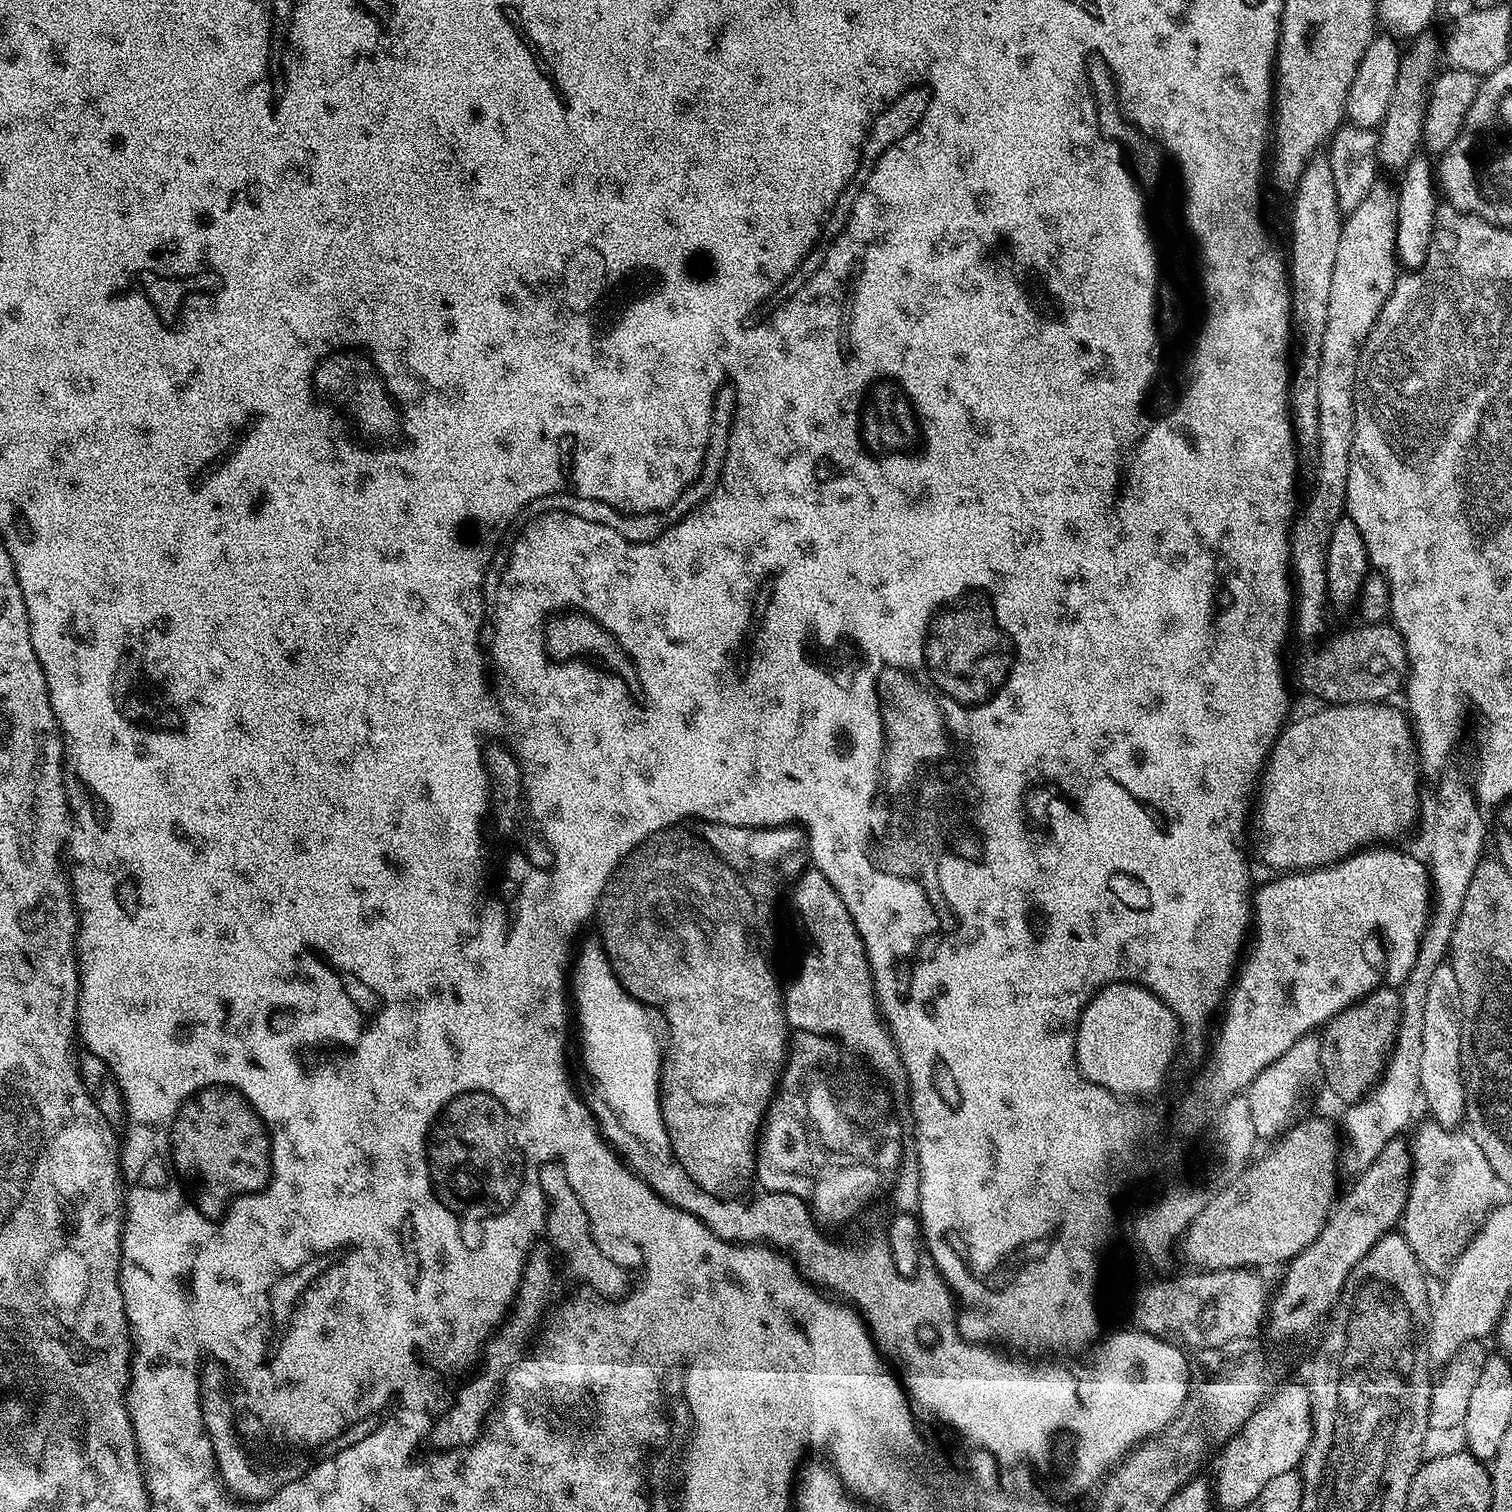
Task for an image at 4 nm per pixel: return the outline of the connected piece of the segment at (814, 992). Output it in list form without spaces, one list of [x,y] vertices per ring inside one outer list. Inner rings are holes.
[[[805,870],[795,881],[790,895],[803,908],[804,924],[808,924],[808,932],[812,932],[808,964],[804,964],[800,980],[792,984],[792,992],[786,993],[788,1016],[792,1016],[792,1024],[800,1024],[800,1028],[836,1028],[836,1032],[840,1032],[848,1044],[856,1044],[856,1048],[868,1052],[868,1056],[876,1060],[879,1069],[886,1072],[895,1087],[898,1094],[896,1104],[901,1110],[907,1109],[910,1104],[908,1075],[892,1035],[888,1033],[888,1026],[880,1015],[880,1008],[876,1005],[868,956],[850,918],[850,910],[846,910],[846,902],[838,898],[838,890],[830,886],[826,874],[819,870]]]

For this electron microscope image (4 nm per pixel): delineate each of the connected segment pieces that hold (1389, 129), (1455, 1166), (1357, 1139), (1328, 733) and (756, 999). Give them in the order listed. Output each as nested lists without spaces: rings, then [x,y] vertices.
[[[1421,34],[1411,41],[1412,44],[1403,53],[1398,82],[1394,88],[1392,101],[1384,115],[1384,121],[1378,126],[1377,158],[1381,169],[1399,173],[1413,163],[1412,155],[1422,144],[1428,95],[1442,64],[1442,40],[1438,35]]]
[[[1435,1122],[1427,1123],[1422,1125],[1417,1130],[1416,1137],[1410,1140],[1412,1177],[1402,1217],[1402,1234],[1410,1250],[1414,1250],[1416,1260],[1425,1273],[1444,1274],[1455,1264],[1478,1225],[1497,1203],[1498,1181],[1494,1170],[1490,1170],[1490,1162],[1486,1162],[1486,1154],[1478,1150],[1478,1142],[1474,1142],[1474,1138],[1468,1135],[1467,1131],[1443,1128]]]
[[[1449,771],[1447,774],[1441,775],[1439,777],[1440,785],[1436,788],[1436,817],[1432,820],[1432,845],[1428,848],[1427,859],[1430,861],[1430,911],[1428,914],[1428,919],[1425,921],[1424,934],[1420,939],[1418,954],[1415,956],[1414,966],[1411,967],[1410,974],[1404,980],[1400,988],[1400,1020],[1399,1028],[1396,1031],[1396,1040],[1392,1046],[1392,1052],[1388,1058],[1385,1068],[1381,1073],[1381,1077],[1378,1079],[1375,1087],[1367,1093],[1362,1099],[1353,1101],[1347,1108],[1349,1108],[1344,1116],[1344,1128],[1342,1124],[1342,1130],[1346,1132],[1346,1140],[1349,1144],[1348,1146],[1348,1158],[1346,1160],[1346,1166],[1348,1169],[1352,1170],[1354,1174],[1358,1174],[1365,1170],[1371,1162],[1374,1161],[1376,1156],[1380,1154],[1381,1150],[1386,1146],[1388,1141],[1397,1139],[1401,1134],[1402,1130],[1409,1124],[1414,1110],[1420,1098],[1420,1080],[1421,1080],[1421,1062],[1422,1062],[1422,1037],[1423,1037],[1423,1019],[1425,1017],[1426,1010],[1426,999],[1427,991],[1430,990],[1430,981],[1434,976],[1434,971],[1437,970],[1438,966],[1445,963],[1449,952],[1451,951],[1452,945],[1452,935],[1454,934],[1454,926],[1458,922],[1458,914],[1462,914],[1462,902],[1466,898],[1466,886],[1470,886],[1470,878],[1474,878],[1474,870],[1481,862],[1482,857],[1485,855],[1484,852],[1484,816],[1480,811],[1482,811],[1481,805],[1478,803],[1473,791],[1471,783],[1466,779],[1463,780],[1458,773]]]
[[[1377,702],[1375,704],[1334,704],[1320,706],[1317,712],[1304,716],[1301,720],[1293,719],[1285,727],[1274,742],[1268,762],[1258,781],[1258,795],[1254,800],[1254,819],[1250,828],[1256,831],[1256,856],[1268,868],[1276,870],[1311,870],[1325,868],[1328,864],[1336,864],[1355,852],[1365,848],[1383,845],[1385,842],[1396,842],[1396,839],[1416,820],[1416,807],[1420,804],[1420,776],[1418,767],[1418,741],[1414,735],[1413,725],[1403,711],[1391,708],[1391,703]]]
[[[673,826],[655,832],[648,840],[642,841],[629,856],[620,863],[620,867],[608,879],[604,893],[600,895],[600,903],[596,905],[594,924],[600,927],[598,943],[608,955],[610,966],[620,984],[627,984],[636,996],[651,1000],[653,1004],[663,1004],[668,1019],[672,1021],[672,1048],[668,1054],[667,1068],[660,1077],[660,1113],[664,1119],[664,1129],[668,1131],[670,1146],[689,1180],[693,1180],[708,1195],[736,1196],[740,1188],[753,1187],[756,1179],[756,1147],[757,1137],[764,1124],[764,1116],[776,1090],[777,1080],[782,1070],[779,1067],[780,1055],[783,1052],[784,1021],[780,1013],[779,997],[776,996],[776,985],[767,969],[763,966],[759,954],[755,953],[756,944],[752,937],[752,908],[748,908],[748,896],[744,896],[744,888],[736,884],[736,876],[711,856],[710,850],[692,852],[692,848],[700,846],[700,838],[695,836],[691,827]]]

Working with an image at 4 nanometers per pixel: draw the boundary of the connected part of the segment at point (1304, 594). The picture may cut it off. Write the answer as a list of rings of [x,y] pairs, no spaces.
[[[1377,182],[1372,190],[1370,190],[1368,196],[1362,200],[1360,205],[1350,212],[1341,223],[1340,234],[1338,240],[1337,257],[1334,258],[1334,273],[1333,281],[1330,282],[1330,303],[1329,313],[1327,318],[1327,328],[1324,332],[1323,346],[1321,350],[1321,360],[1319,364],[1319,375],[1318,375],[1318,408],[1319,408],[1319,450],[1316,457],[1316,464],[1318,468],[1316,470],[1316,488],[1312,494],[1312,502],[1308,506],[1306,512],[1306,518],[1302,516],[1297,517],[1293,521],[1293,525],[1290,529],[1290,541],[1289,541],[1289,555],[1290,555],[1290,572],[1292,575],[1292,581],[1295,590],[1294,598],[1294,632],[1304,640],[1305,643],[1312,644],[1319,641],[1324,635],[1324,628],[1326,626],[1326,620],[1324,614],[1328,611],[1328,587],[1326,586],[1326,550],[1329,549],[1330,537],[1333,534],[1334,526],[1340,521],[1341,517],[1345,515],[1347,509],[1348,495],[1346,494],[1346,488],[1349,486],[1350,476],[1350,450],[1353,448],[1353,434],[1354,434],[1354,422],[1356,421],[1356,378],[1360,370],[1361,352],[1364,349],[1366,338],[1369,337],[1370,330],[1373,329],[1374,322],[1377,321],[1378,314],[1381,313],[1382,306],[1385,305],[1386,299],[1393,292],[1393,288],[1396,285],[1397,279],[1400,274],[1400,268],[1396,258],[1396,238],[1397,238],[1397,193],[1395,191],[1389,191],[1382,182]]]

